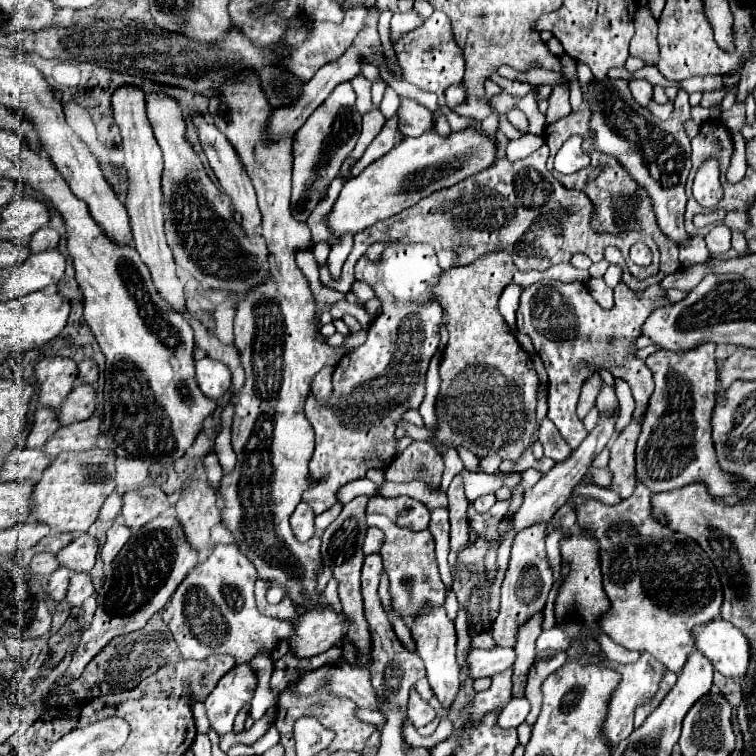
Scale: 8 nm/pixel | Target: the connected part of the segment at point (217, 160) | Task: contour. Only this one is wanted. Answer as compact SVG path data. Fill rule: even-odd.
M195 113L195 115L193 115L193 121L195 121L197 129L199 129L201 147L203 147L203 153L207 155L207 161L209 161L211 169L215 171L215 175L217 175L217 179L219 179L223 191L231 197L231 203L233 203L235 211L239 211L239 213L243 215L241 227L243 227L245 237L257 237L257 227L261 225L261 211L259 211L259 207L257 207L255 189L253 189L253 185L251 185L251 181L249 181L249 177L247 177L247 173L245 173L245 167L241 165L241 161L239 161L239 157L237 157L233 145L231 145L231 143L227 141L227 137L225 137L211 121L207 121L203 115L197 115L197 113Z

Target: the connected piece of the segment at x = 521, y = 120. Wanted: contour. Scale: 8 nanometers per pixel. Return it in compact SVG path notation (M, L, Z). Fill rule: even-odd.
M511 109L507 113L507 119L509 119L509 121L511 121L519 131L527 131L527 117L525 117L519 109Z

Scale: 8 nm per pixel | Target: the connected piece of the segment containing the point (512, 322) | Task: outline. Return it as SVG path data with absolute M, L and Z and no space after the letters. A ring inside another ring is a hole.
M511 283L503 289L503 293L499 297L499 311L512 331L516 330L516 311L519 306L520 295L521 287L517 283Z

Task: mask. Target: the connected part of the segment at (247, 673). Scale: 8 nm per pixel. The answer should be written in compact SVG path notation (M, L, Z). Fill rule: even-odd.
M235 665L229 673L225 673L225 677L221 677L221 681L209 693L209 697L201 701L211 727L219 735L231 733L233 719L243 707L243 703L251 701L255 685L255 671L249 669L249 665Z

